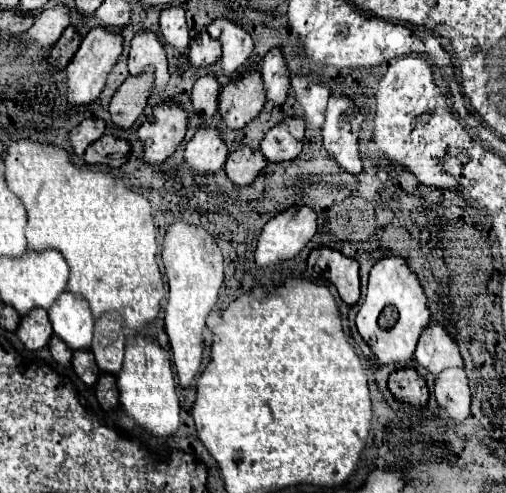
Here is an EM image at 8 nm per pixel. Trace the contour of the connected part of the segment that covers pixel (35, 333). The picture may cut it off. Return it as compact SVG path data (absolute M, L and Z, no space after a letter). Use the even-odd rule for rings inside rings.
M38 307L38 309L28 311L20 319L16 333L28 351L38 351L48 343L48 339L52 337L54 331L52 331L52 323L48 319L48 313Z

